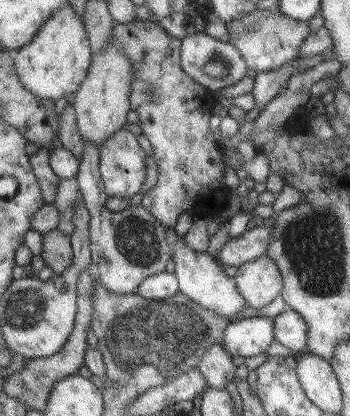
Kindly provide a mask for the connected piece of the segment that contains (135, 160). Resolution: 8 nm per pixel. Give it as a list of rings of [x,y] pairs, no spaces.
[[[121,129],[100,150],[100,174],[108,198],[131,198],[146,178],[146,153],[137,136]]]

